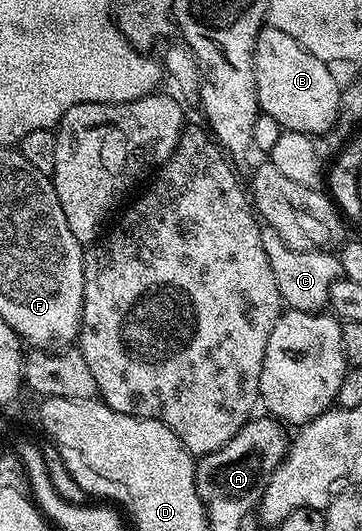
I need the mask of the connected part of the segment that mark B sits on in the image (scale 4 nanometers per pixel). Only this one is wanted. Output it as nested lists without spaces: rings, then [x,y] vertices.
[[[270,25],[261,28],[255,42],[253,69],[260,112],[273,117],[280,129],[318,137],[338,123],[341,83],[339,87],[328,63],[297,45],[289,33],[281,33],[281,29]]]

